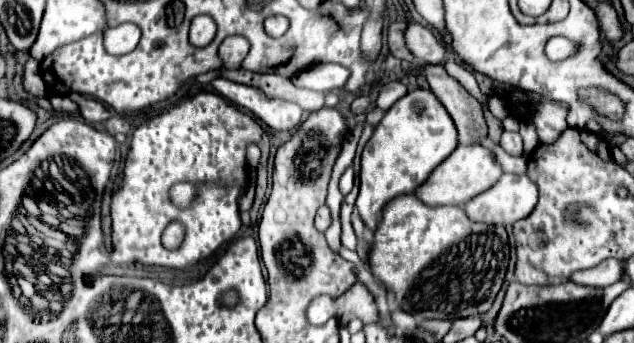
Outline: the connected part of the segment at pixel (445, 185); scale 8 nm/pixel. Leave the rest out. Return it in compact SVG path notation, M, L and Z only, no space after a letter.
M470 144L470 146L458 146L430 176L428 180L416 190L416 196L430 206L444 206L444 204L456 204L462 206L474 196L482 194L498 178L502 176L502 166L496 162L494 150L488 150L480 144Z

